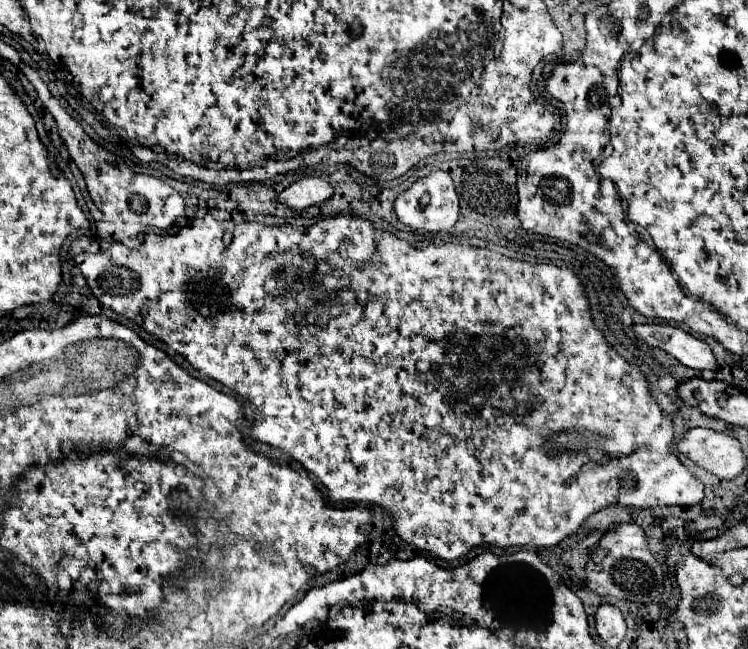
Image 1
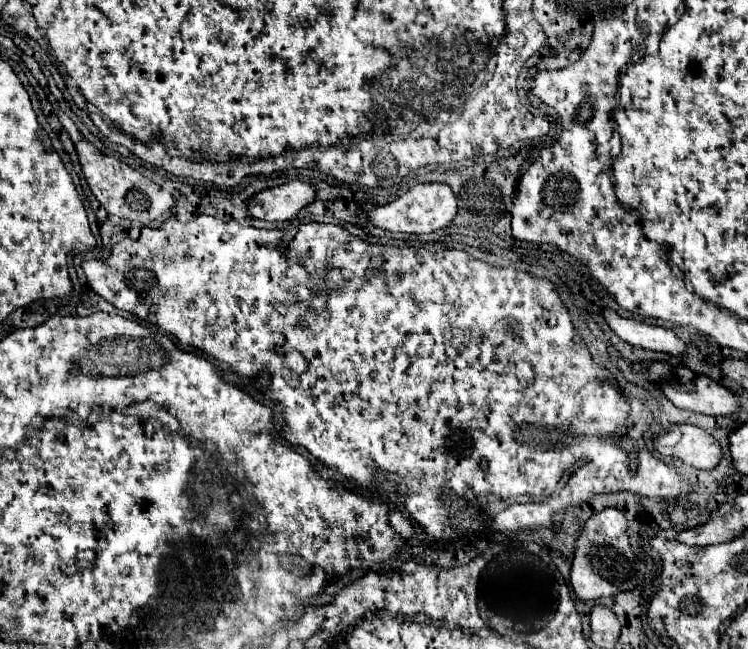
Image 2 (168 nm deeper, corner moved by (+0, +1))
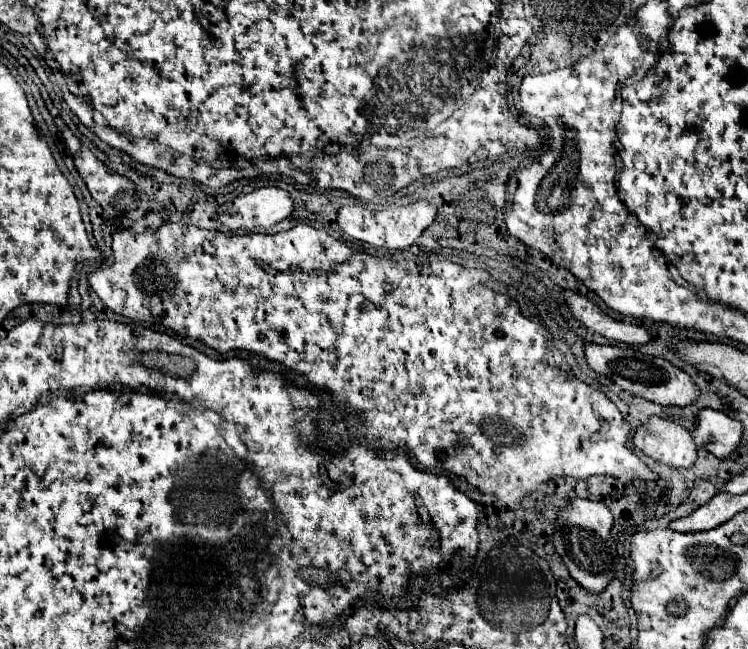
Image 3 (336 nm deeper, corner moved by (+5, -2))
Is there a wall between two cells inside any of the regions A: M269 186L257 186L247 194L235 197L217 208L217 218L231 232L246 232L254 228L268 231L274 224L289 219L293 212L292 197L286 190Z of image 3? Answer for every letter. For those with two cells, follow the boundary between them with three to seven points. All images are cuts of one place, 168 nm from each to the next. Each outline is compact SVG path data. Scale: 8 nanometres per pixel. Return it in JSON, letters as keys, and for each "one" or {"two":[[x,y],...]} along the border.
{"A":"one"}

